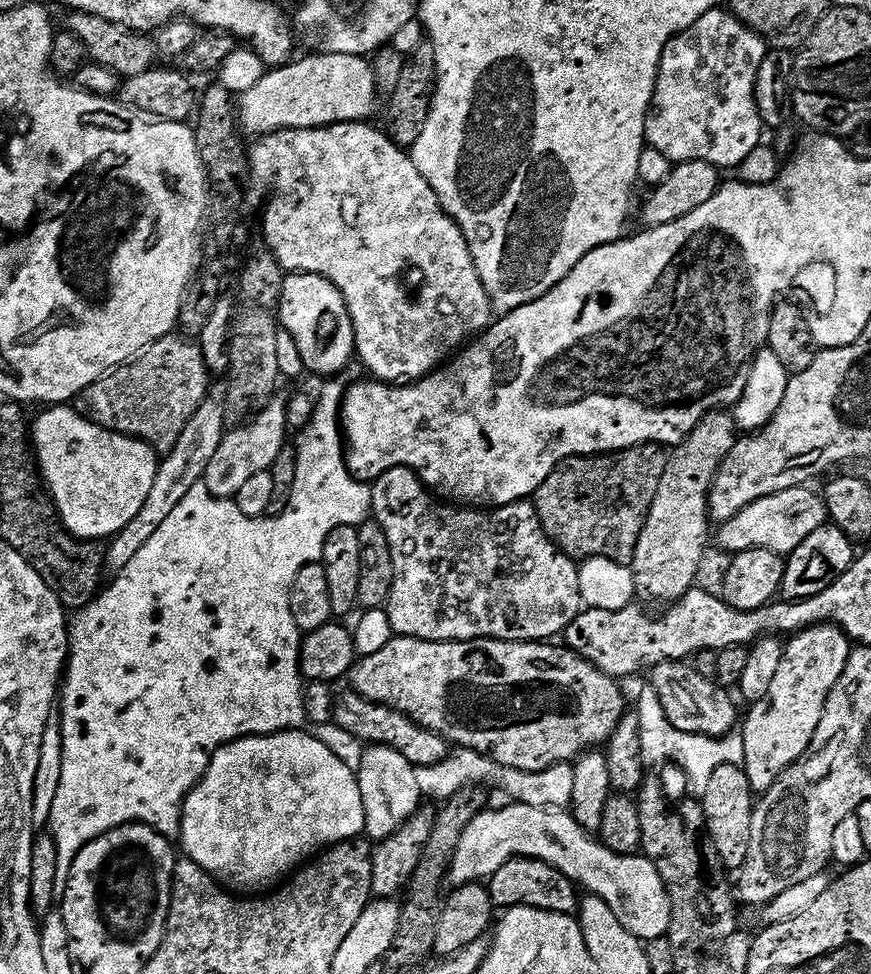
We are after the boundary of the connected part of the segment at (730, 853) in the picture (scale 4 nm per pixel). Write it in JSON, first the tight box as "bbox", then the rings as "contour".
{"bbox":[702,764,754,870],"contour":[[[739,764],[718,766],[714,774],[710,774],[710,786],[702,794],[706,836],[716,853],[720,855],[725,869],[739,870],[746,862],[746,854],[750,850],[750,826],[754,793],[748,775]]]}

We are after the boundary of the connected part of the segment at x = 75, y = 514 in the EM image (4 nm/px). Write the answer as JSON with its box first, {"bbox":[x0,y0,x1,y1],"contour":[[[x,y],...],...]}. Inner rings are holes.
{"bbox":[30,406,158,542],"contour":[[[48,406],[31,425],[30,440],[42,483],[56,505],[56,513],[72,536],[85,542],[104,542],[117,536],[123,528],[134,522],[138,510],[146,506],[146,498],[154,487],[158,467],[158,453],[144,440],[123,436],[106,430],[80,415],[72,406]]]}

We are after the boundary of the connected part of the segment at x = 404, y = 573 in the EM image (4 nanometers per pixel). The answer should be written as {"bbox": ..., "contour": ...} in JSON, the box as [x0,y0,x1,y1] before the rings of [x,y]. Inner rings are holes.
{"bbox":[371,468,580,642],"contour":[[[411,468],[386,470],[371,489],[371,515],[375,523],[382,526],[394,558],[394,586],[388,595],[386,611],[396,636],[430,642],[489,638],[548,642],[559,637],[580,615],[577,561],[562,552],[545,534],[535,503],[517,502],[491,510],[453,506],[437,499]]]}

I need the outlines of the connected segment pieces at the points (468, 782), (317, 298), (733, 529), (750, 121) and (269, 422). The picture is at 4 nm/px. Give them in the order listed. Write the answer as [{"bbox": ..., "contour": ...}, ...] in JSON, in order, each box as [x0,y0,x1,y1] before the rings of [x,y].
[{"bbox":[417,747,574,809],"contour":[[[457,747],[440,764],[429,768],[417,768],[418,786],[425,797],[437,796],[437,801],[443,802],[455,792],[463,792],[469,786],[484,786],[501,788],[509,797],[509,801],[517,804],[529,804],[539,808],[567,809],[574,794],[574,770],[572,764],[555,764],[541,772],[527,772],[517,768],[504,768],[494,762],[489,756],[472,752],[469,748]]]},{"bbox":[278,272,356,378],"contour":[[[309,272],[285,275],[278,305],[279,312],[279,323],[282,325],[283,331],[289,332],[294,338],[294,342],[298,342],[298,354],[302,354],[302,362],[309,373],[317,372],[320,378],[336,378],[341,375],[340,371],[351,360],[354,360],[356,356],[356,331],[352,325],[348,307],[340,291],[326,278],[315,276]]]},{"bbox":[715,486,829,558],"contour":[[[801,486],[758,498],[758,502],[746,506],[738,514],[734,514],[734,518],[719,525],[720,533],[717,536],[715,533],[715,543],[717,540],[721,550],[728,552],[727,554],[765,548],[781,558],[787,557],[803,540],[810,538],[814,530],[829,523],[828,507],[810,489],[811,487]]]},{"bbox":[644,10,770,170],"contour":[[[728,10],[702,14],[694,26],[674,37],[660,59],[656,93],[648,108],[644,138],[647,147],[660,151],[673,165],[701,160],[721,170],[739,169],[742,158],[761,142],[762,121],[756,105],[758,66],[770,51],[763,38],[751,32],[737,16]]]},{"bbox":[202,398,290,500],"contour":[[[274,398],[251,420],[225,431],[222,446],[218,446],[210,466],[206,466],[202,483],[210,490],[210,494],[219,500],[235,498],[254,474],[262,474],[271,469],[278,454],[282,454],[282,450],[286,447],[287,440],[284,439],[287,436],[290,436],[290,429],[287,424],[286,403],[283,399]]]}]

